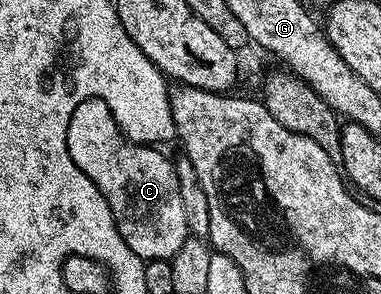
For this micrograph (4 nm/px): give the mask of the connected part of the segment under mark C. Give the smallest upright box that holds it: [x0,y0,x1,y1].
[89,138,191,263]

